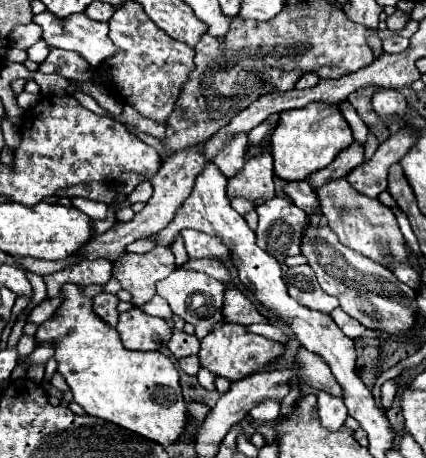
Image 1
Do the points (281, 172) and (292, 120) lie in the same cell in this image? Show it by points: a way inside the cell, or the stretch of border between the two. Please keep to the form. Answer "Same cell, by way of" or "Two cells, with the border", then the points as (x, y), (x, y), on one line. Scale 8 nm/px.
Same cell, by way of (279, 170)

